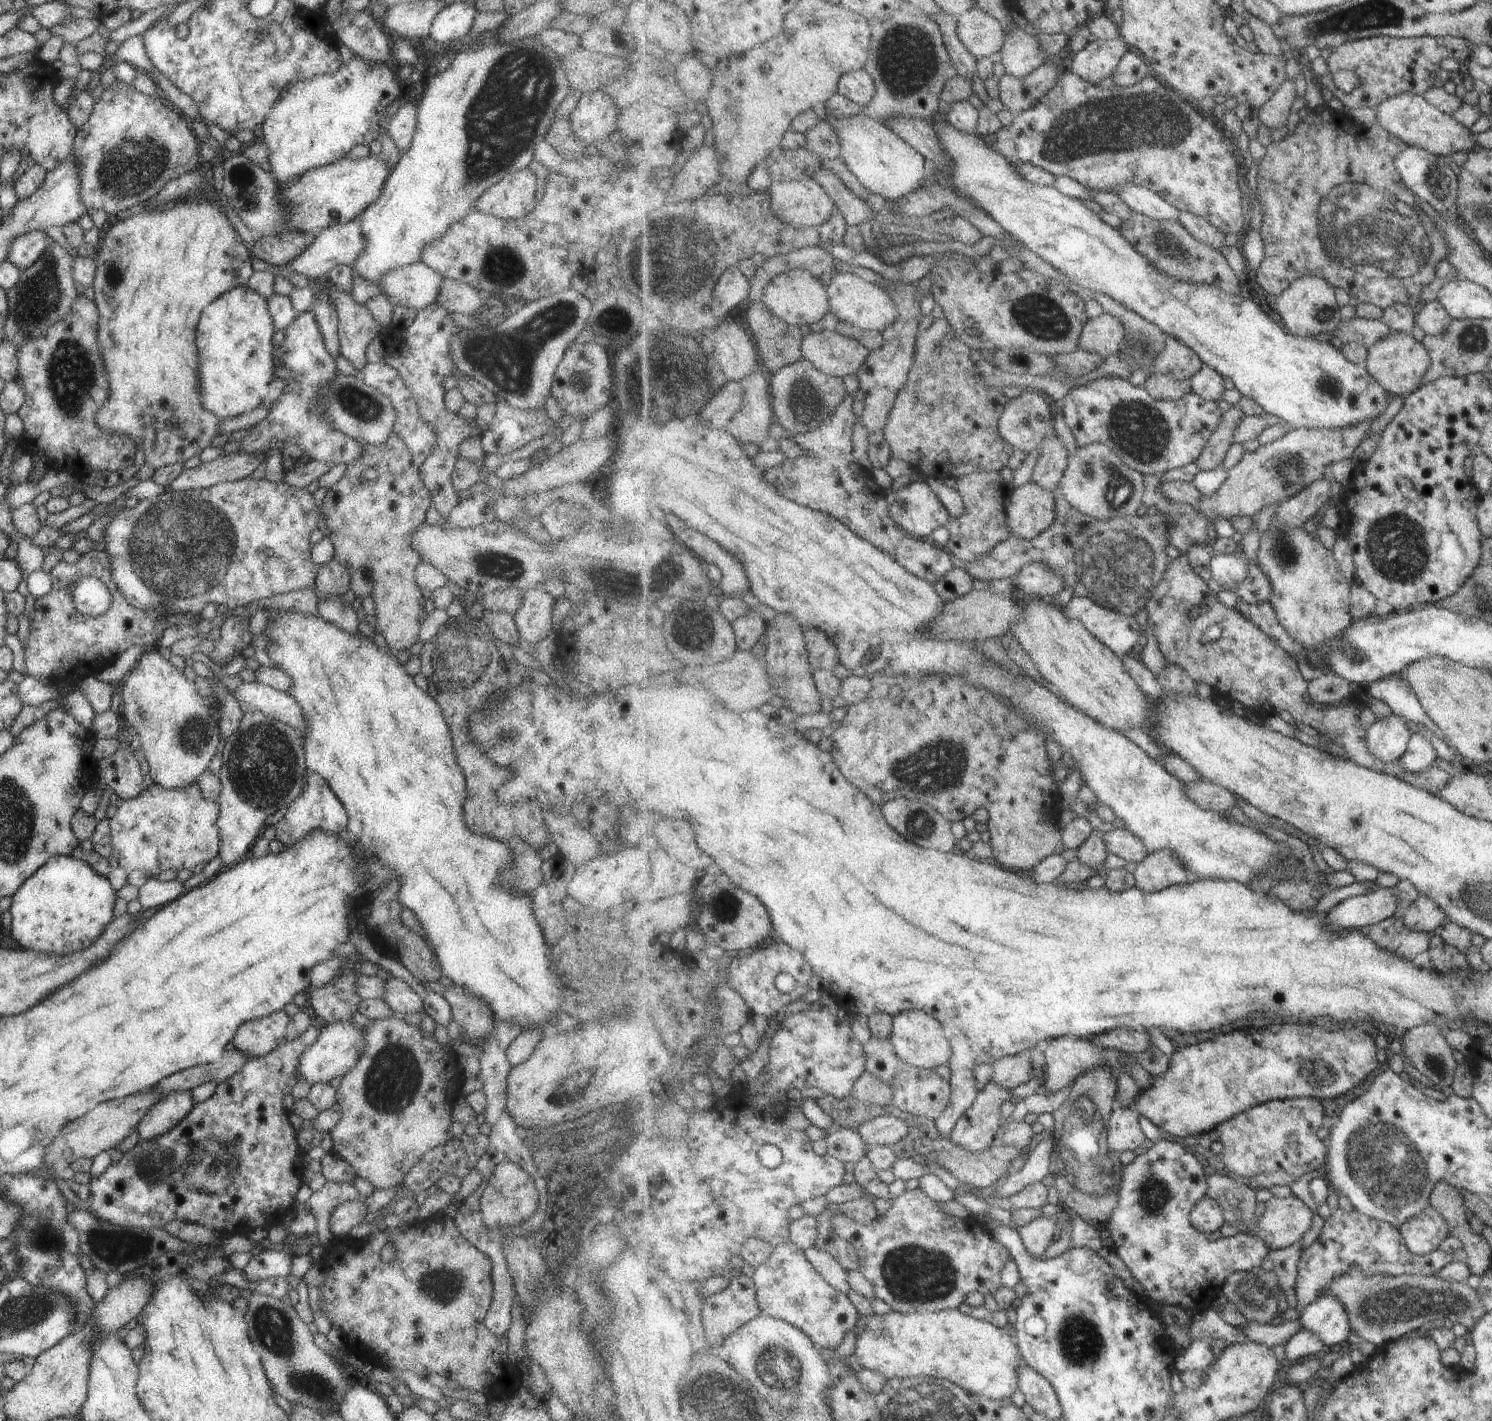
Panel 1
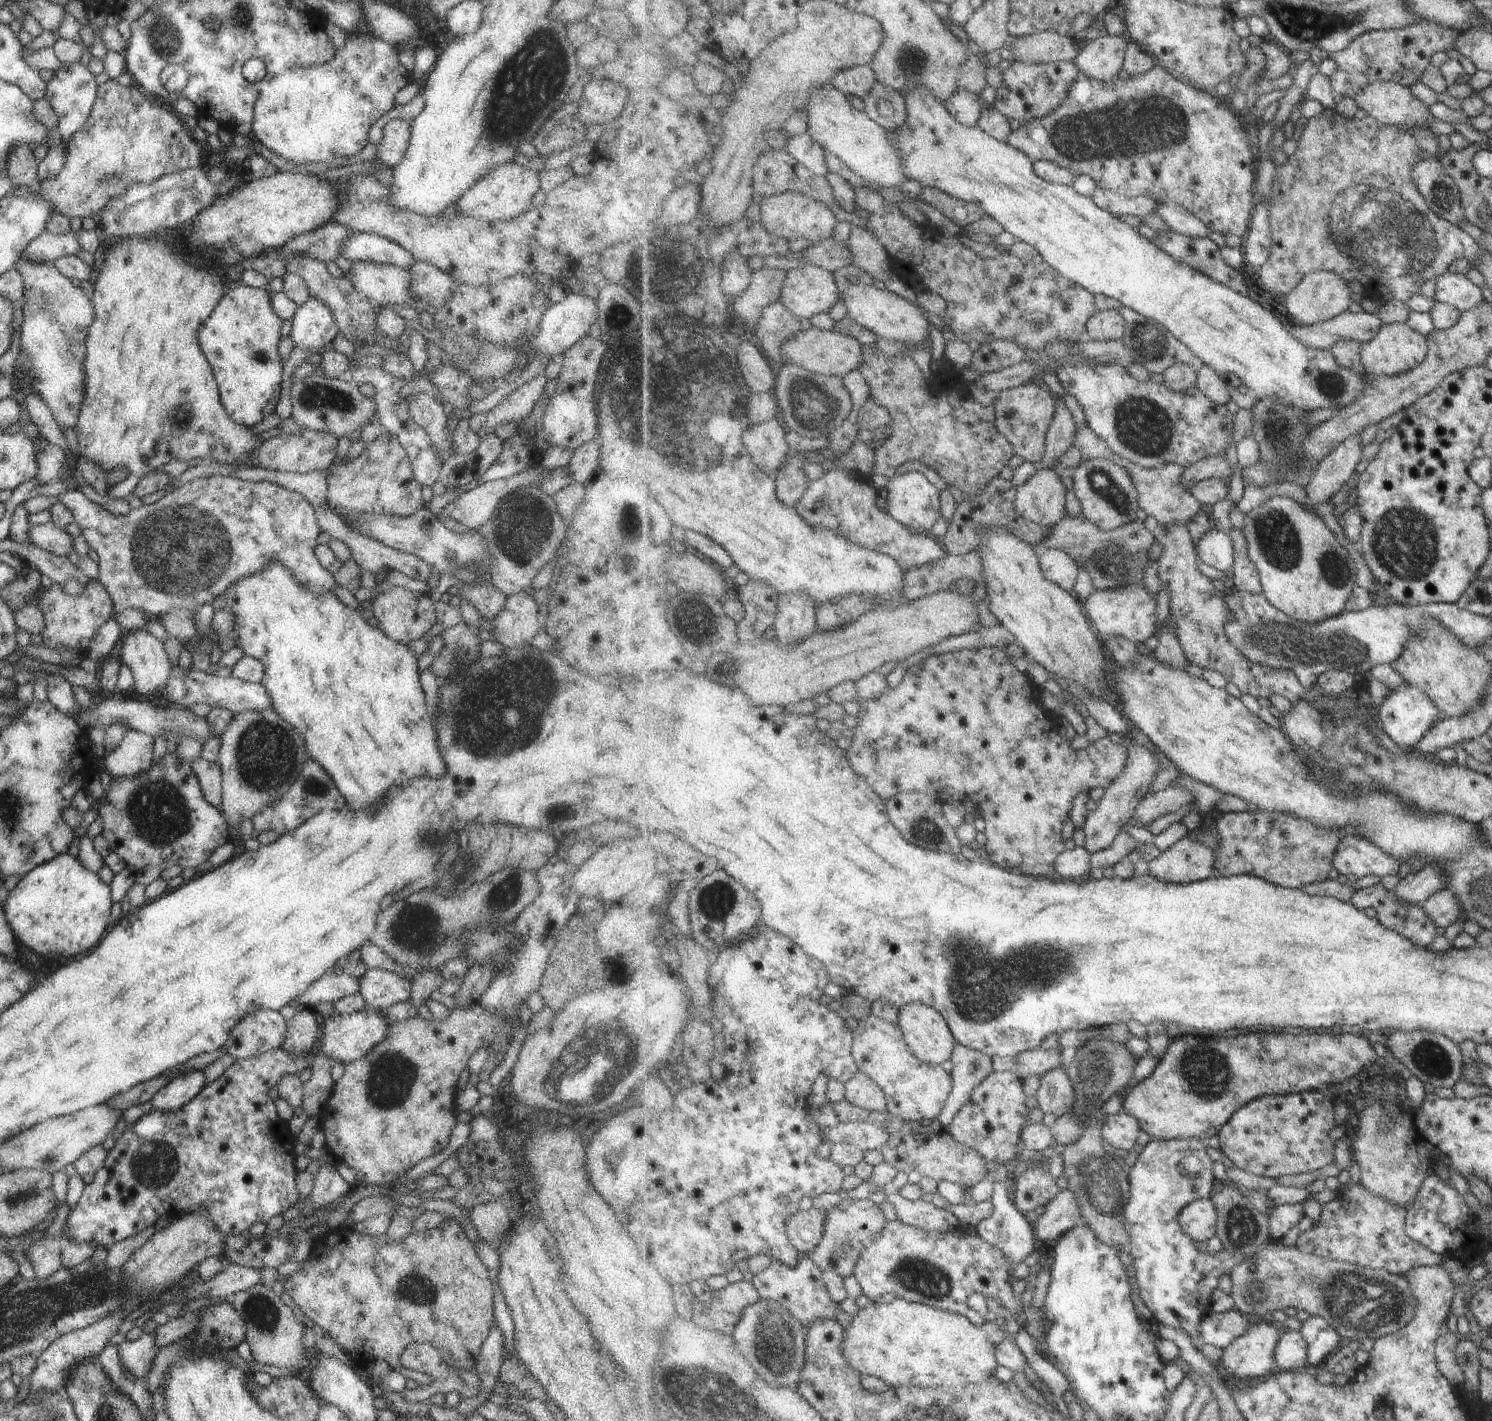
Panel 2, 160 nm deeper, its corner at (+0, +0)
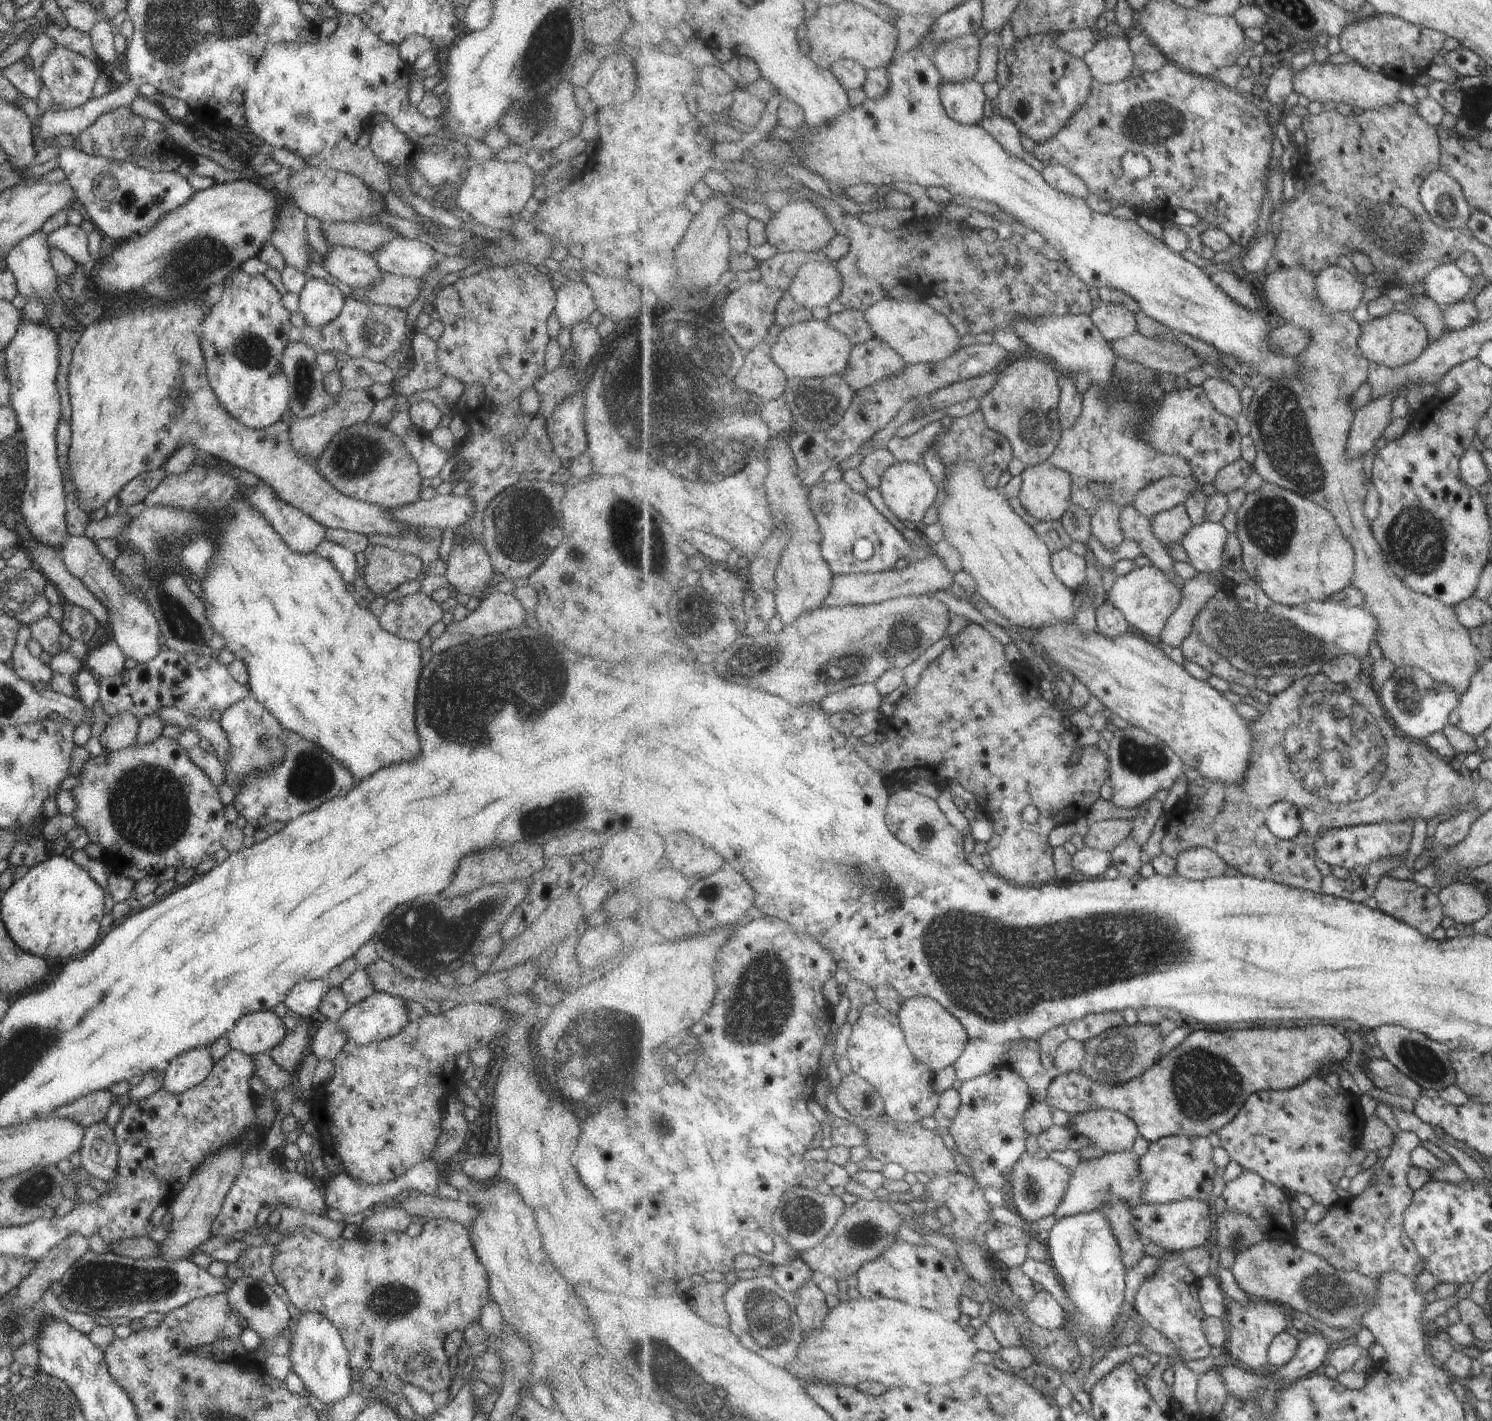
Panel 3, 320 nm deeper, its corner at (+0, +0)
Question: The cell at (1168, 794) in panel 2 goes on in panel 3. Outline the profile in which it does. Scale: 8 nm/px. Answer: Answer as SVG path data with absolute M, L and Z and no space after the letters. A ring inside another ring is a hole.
M1112 819L1095 823L1091 822L1090 825L1091 829L1087 837L1084 838L1085 848L1090 847L1091 849L1110 851L1112 853L1124 840L1132 836L1135 828L1138 827L1138 820Z

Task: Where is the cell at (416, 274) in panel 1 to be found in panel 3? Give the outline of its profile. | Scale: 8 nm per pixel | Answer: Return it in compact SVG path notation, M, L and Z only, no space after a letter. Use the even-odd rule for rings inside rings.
M328 246L328 252L323 257L323 267L352 289L369 287L382 278L385 273L380 272L378 266L370 253L345 246Z

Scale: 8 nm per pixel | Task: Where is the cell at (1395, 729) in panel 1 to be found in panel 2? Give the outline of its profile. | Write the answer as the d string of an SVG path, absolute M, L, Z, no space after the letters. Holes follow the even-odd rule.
M1412 683L1401 684L1379 707L1379 718L1384 730L1402 748L1415 750L1418 743L1429 734L1438 718L1439 710L1432 698Z

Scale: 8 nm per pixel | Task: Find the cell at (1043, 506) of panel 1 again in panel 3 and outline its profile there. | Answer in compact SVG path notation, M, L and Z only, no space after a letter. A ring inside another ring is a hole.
M1050 461L1027 467L1022 478L1020 500L1040 520L1062 521L1075 504L1071 472L1058 468Z

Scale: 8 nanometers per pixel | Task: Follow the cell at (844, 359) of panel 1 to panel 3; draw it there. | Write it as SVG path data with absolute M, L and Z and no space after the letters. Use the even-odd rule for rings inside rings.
M814 318L786 327L767 350L790 379L819 379L841 375L846 371L851 366L855 345L849 336L832 327L828 321Z

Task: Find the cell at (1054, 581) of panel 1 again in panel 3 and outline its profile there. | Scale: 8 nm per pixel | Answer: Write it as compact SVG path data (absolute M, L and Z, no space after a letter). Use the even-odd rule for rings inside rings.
M1071 549L1053 553L1053 567L1056 574L1075 592L1088 580L1088 562L1086 558L1076 554Z

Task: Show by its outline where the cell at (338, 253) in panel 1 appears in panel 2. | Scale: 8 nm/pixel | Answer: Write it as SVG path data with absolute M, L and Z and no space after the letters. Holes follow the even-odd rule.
M354 231L343 240L341 254L351 262L386 263L405 269L410 268L416 260L406 248L388 237Z

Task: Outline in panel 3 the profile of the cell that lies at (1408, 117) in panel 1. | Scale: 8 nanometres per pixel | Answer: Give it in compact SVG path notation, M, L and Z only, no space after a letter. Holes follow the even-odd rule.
M1315 61L1302 71L1294 70L1293 75L1295 76L1296 92L1300 94L1303 101L1309 104L1312 102L1324 104L1328 100L1332 100L1336 104L1345 102L1353 107L1358 106L1364 111L1376 110L1398 103L1403 83L1403 81L1384 73L1372 72L1358 63L1337 65L1333 62Z

